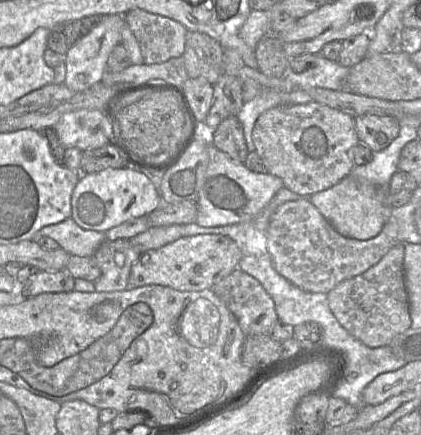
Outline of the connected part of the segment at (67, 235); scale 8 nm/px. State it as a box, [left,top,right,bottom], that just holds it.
[33,217,106,256]

